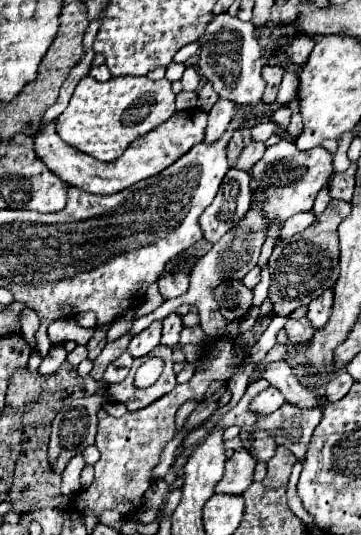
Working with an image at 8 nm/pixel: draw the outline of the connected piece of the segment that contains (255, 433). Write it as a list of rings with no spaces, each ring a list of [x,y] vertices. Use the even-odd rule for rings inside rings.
[[[250,429],[250,431],[242,431],[240,439],[244,443],[244,449],[258,461],[258,463],[266,463],[268,459],[274,457],[276,451],[276,443],[274,439],[266,433],[266,431],[258,431],[258,429]],[[254,439],[254,445],[252,445]]]

